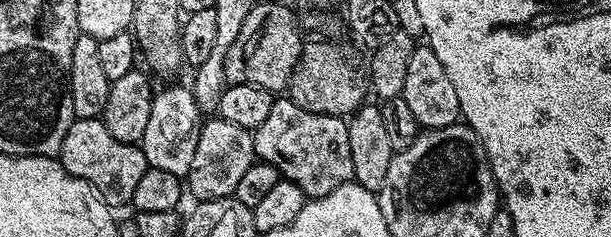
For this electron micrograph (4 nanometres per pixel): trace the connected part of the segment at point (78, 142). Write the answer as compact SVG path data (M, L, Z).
M102 118L76 119L71 123L69 133L65 133L65 141L61 141L57 158L73 177L94 187L95 192L112 209L118 209L122 203L130 204L141 177L145 177L149 169L142 146L117 141L117 137L105 129Z

